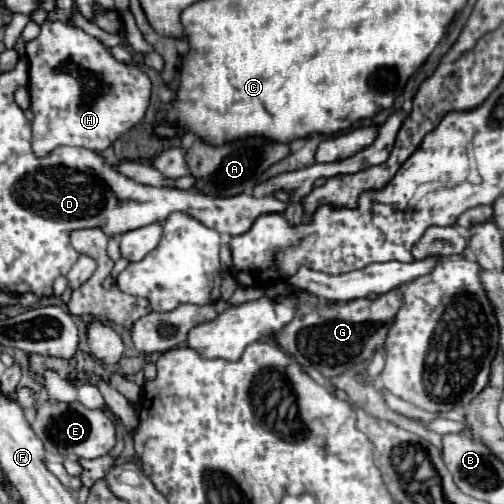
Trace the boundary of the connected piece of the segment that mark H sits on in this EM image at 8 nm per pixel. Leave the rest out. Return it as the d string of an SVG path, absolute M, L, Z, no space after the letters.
M44 22L42 24L42 30L38 34L38 38L26 42L26 58L30 60L30 84L28 84L28 90L30 90L30 98L32 98L32 104L30 104L30 110L34 114L34 122L32 122L32 150L38 158L44 158L48 156L52 150L56 150L58 146L80 146L80 148L88 148L88 150L96 150L96 152L102 152L106 150L108 146L114 144L114 140L118 140L124 132L128 132L132 126L140 124L142 118L146 116L146 110L148 110L148 104L150 104L150 90L152 90L152 84L150 84L150 78L138 68L138 66L126 66L122 62L118 62L112 54L108 54L106 46L96 40L94 36L86 34L84 30L80 30L78 26L70 26L70 24L64 24L64 22Z

